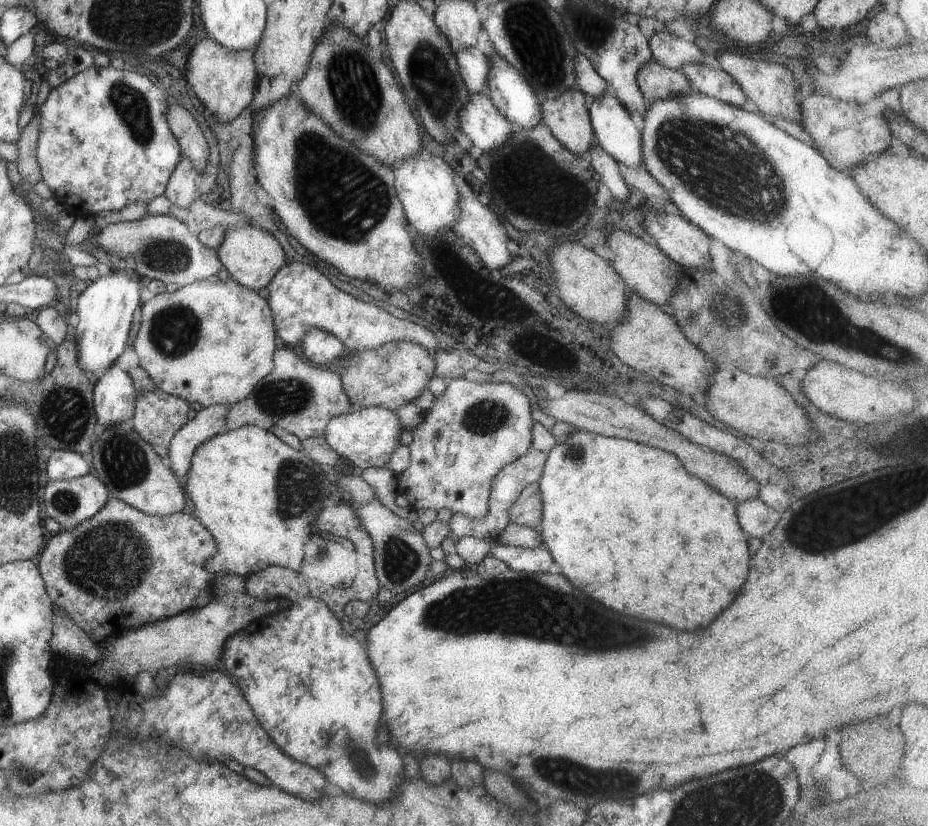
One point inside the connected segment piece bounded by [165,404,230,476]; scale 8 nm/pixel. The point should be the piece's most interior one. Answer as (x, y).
(209, 421)

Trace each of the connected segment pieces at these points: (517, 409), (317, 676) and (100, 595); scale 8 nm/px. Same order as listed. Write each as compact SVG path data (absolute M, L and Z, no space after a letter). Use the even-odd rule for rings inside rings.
M464 378L452 379L447 382L444 393L435 397L433 400L433 406L424 412L423 420L421 424L414 428L412 431L405 433L405 442L409 449L409 465L402 473L397 474L397 494L402 494L409 502L409 508L415 511L419 508L430 508L437 512L441 508L449 510L451 514L463 514L467 518L481 518L485 516L487 512L487 500L490 489L490 482L493 480L493 476L503 468L507 466L509 462L525 456L529 452L529 446L531 446L531 408L529 405L529 399L521 392L517 387L511 383L482 383L477 384L471 381L467 381Z
M306 597L297 601L290 601L290 604L284 610L281 610L274 614L269 614L261 618L256 618L245 625L245 628L232 634L223 645L223 652L221 652L221 662L223 662L223 668L225 672L233 678L233 683L241 694L245 696L247 704L251 706L251 712L253 716L257 718L259 726L267 732L267 736L277 744L277 748L281 752L285 752L287 756L299 760L301 764L309 764L313 768L317 768L327 782L331 782L333 786L341 788L343 792L347 792L349 796L353 798L361 798L361 800L369 800L369 802L381 802L381 800L387 800L391 798L395 792L397 792L397 784L395 780L401 782L403 778L403 772L401 772L401 758L399 754L395 752L395 748L387 746L387 744L379 744L375 742L375 728L377 728L377 722L379 722L379 716L381 716L381 694L379 694L379 684L377 684L377 678L375 678L375 672L371 668L371 662L365 654L365 648L361 646L361 642L352 635L346 634L341 630L339 626L340 620L332 613L324 602L317 598ZM341 732L341 740L337 740L337 744L331 746L331 738L335 738L335 734Z
M110 497L91 518L71 530L55 533L35 563L52 606L69 614L73 624L99 644L122 630L199 609L209 603L214 576L203 568L203 562L213 554L215 542L197 518L181 511L165 516L145 514L123 500Z

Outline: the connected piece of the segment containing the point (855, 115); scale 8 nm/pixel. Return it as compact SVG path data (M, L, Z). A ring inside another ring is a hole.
M811 93L799 103L802 129L809 134L820 155L831 168L844 171L853 169L855 163L863 165L877 158L889 146L889 130L883 118L877 118L865 111L856 101L843 101L829 95Z

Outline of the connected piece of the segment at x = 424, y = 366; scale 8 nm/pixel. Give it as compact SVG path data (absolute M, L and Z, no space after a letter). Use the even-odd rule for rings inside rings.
M387 342L375 350L355 351L343 362L340 380L352 412L376 406L397 410L411 404L422 388L427 387L435 370L430 352L421 345L406 342Z

